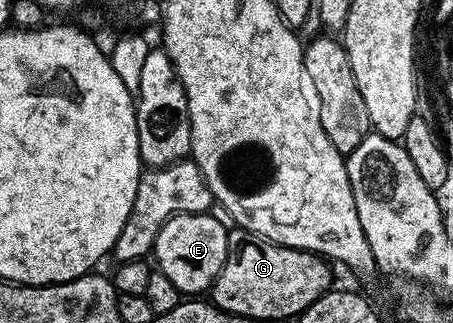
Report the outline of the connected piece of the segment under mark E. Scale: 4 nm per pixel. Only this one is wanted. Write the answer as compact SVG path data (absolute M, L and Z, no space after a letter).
M212 213L203 215L175 215L162 229L156 238L154 248L155 266L178 289L188 297L196 297L199 291L207 292L215 283L218 273L228 256L229 228L223 227Z

